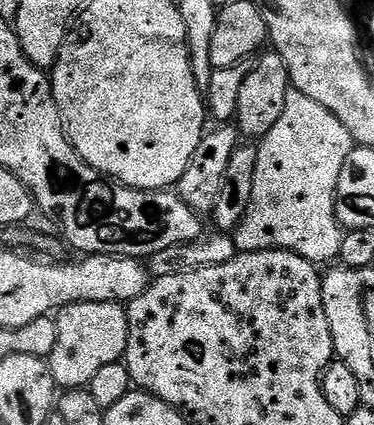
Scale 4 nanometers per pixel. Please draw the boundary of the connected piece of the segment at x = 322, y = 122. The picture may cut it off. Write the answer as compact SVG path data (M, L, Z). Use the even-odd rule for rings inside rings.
M292 89L287 93L285 109L281 109L277 125L258 140L257 146L253 197L243 223L233 232L236 248L239 251L292 251L316 265L338 260L345 231L335 215L335 194L345 157L349 157L353 146L349 129L345 129L325 105L317 105L313 97L305 97L305 93Z

